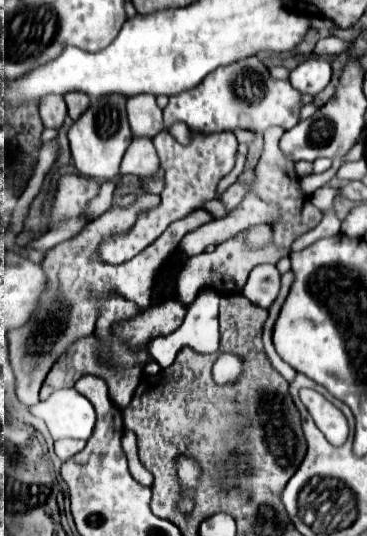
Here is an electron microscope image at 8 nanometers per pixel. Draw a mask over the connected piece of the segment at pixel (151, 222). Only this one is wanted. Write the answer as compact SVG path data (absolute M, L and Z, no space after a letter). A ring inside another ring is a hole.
M163 130L153 138L153 144L157 148L161 166L165 170L165 188L161 192L161 204L159 208L143 214L135 230L107 238L107 242L101 244L99 258L105 260L107 264L121 264L133 258L143 248L147 248L153 240L157 240L171 222L201 208L205 200L213 200L217 196L219 180L233 170L235 158L237 158L237 138L233 132L213 132L213 134L193 132L191 142L183 146L167 130Z

